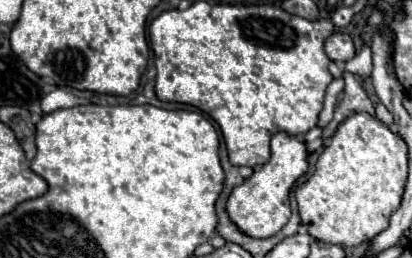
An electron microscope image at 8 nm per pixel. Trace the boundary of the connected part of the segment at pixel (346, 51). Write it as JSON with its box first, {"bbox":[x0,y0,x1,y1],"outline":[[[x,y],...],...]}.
{"bbox":[324,31,356,63],"outline":[[[340,31],[332,33],[332,35],[326,39],[324,49],[326,49],[326,55],[328,55],[332,61],[336,61],[336,63],[346,63],[346,61],[350,61],[350,59],[356,55],[352,37],[346,35],[346,33],[340,33]]]}

